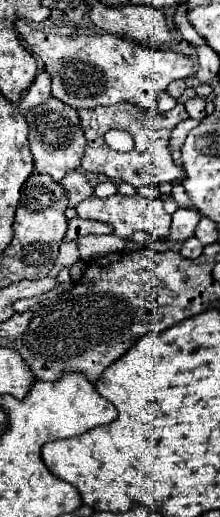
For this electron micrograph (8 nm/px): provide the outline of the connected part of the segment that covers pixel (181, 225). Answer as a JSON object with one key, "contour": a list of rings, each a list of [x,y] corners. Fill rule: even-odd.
{"contour":[[[176,209],[172,213],[172,227],[170,235],[166,237],[172,243],[184,243],[194,237],[194,229],[200,221],[200,213],[196,209]]]}

